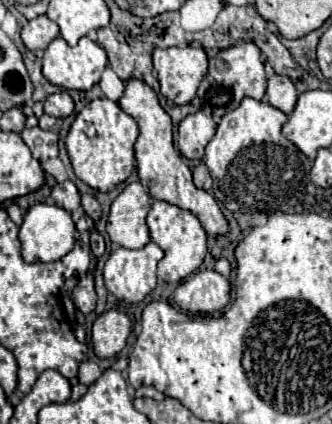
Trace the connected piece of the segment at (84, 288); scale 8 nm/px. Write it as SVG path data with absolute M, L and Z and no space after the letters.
M88 272L84 278L80 278L76 288L72 290L72 300L82 314L90 314L94 310L98 296L94 290L94 274L92 272Z

